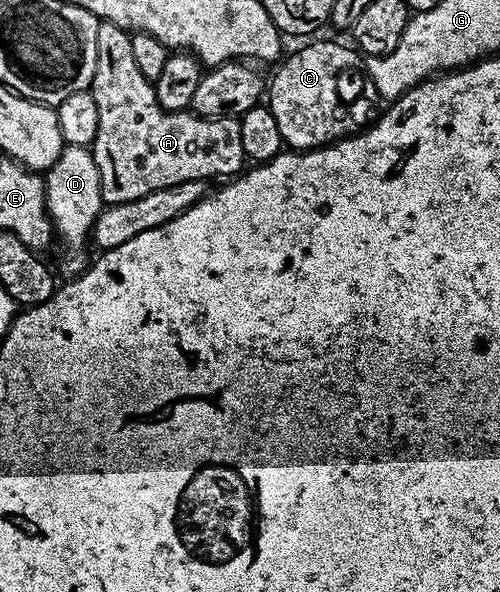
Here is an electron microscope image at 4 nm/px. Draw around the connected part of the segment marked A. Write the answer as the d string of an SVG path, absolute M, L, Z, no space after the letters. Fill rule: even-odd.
M107 20L96 30L96 74L88 91L96 98L96 110L100 114L100 126L96 126L96 138L92 151L96 158L96 170L100 170L102 198L107 205L132 202L152 194L152 190L164 190L164 186L176 186L176 182L193 180L209 181L210 176L230 178L241 173L246 155L240 142L240 126L233 116L219 120L205 120L193 111L165 112L156 102L154 85L140 74L132 59L131 33Z

